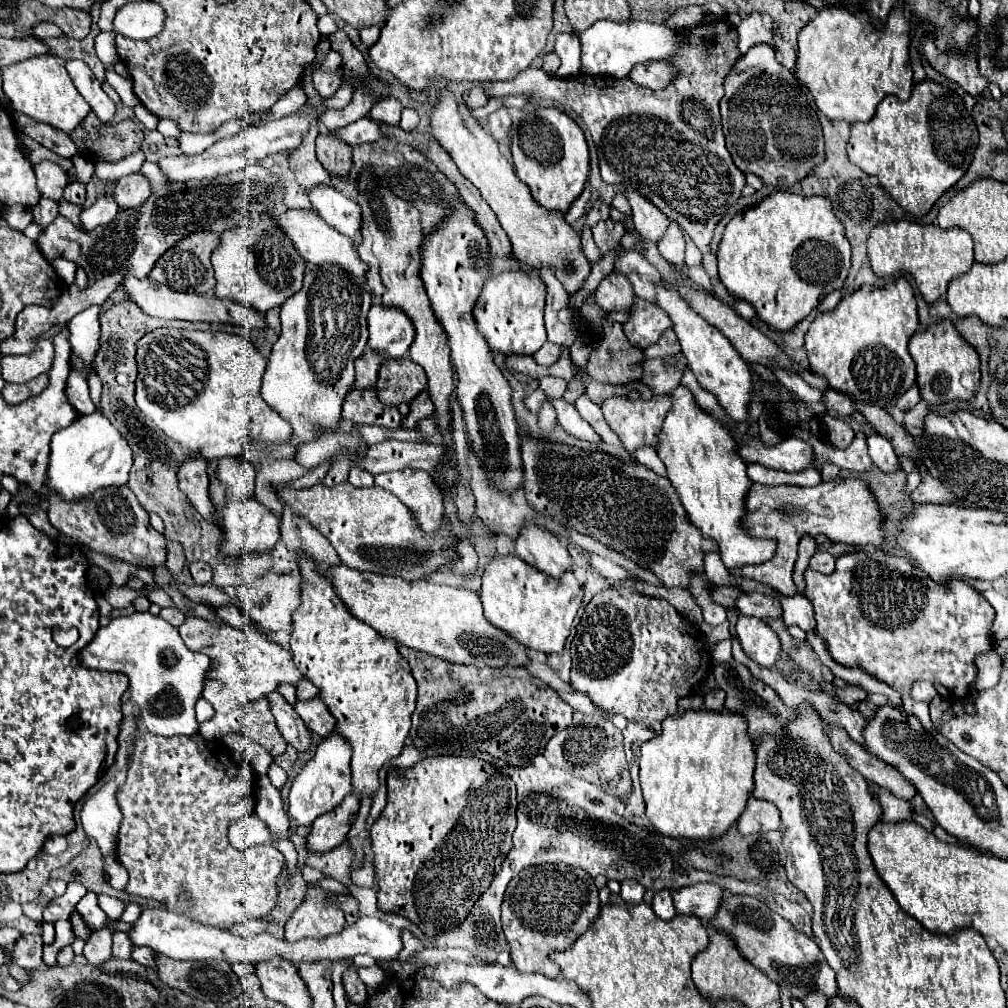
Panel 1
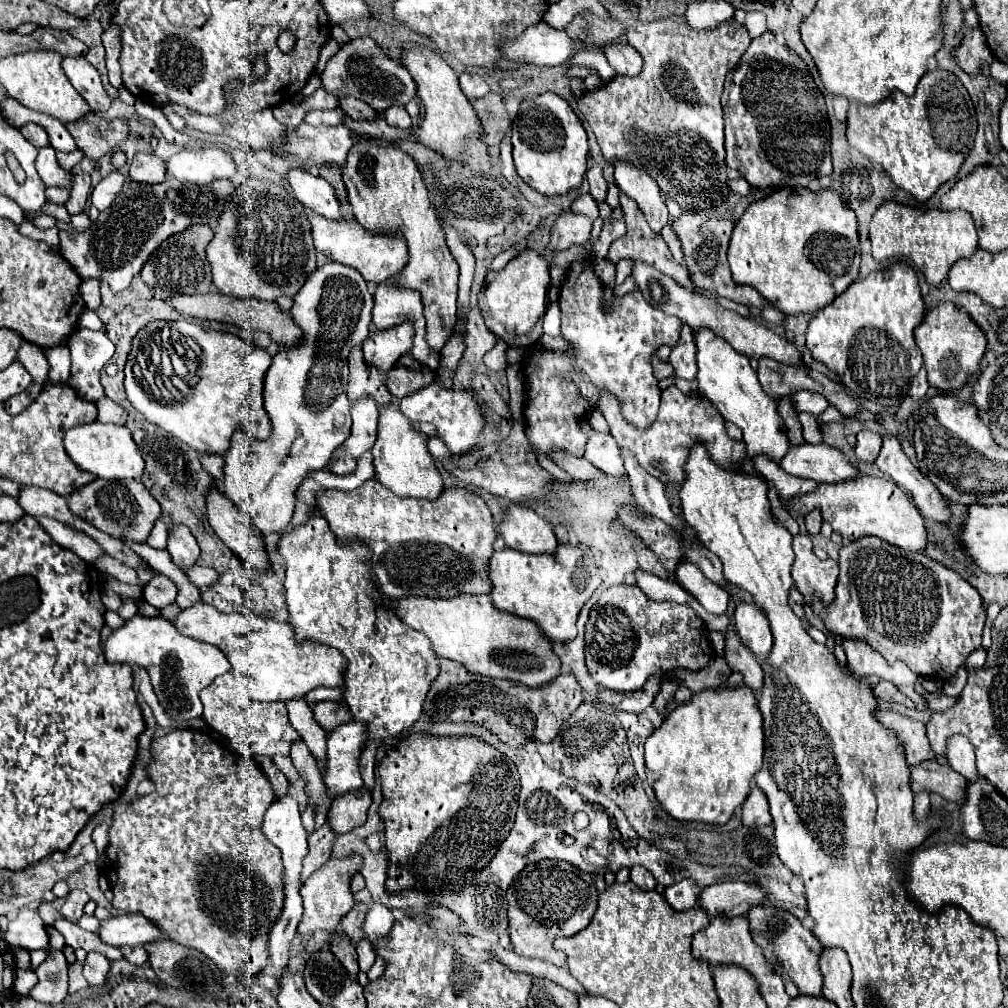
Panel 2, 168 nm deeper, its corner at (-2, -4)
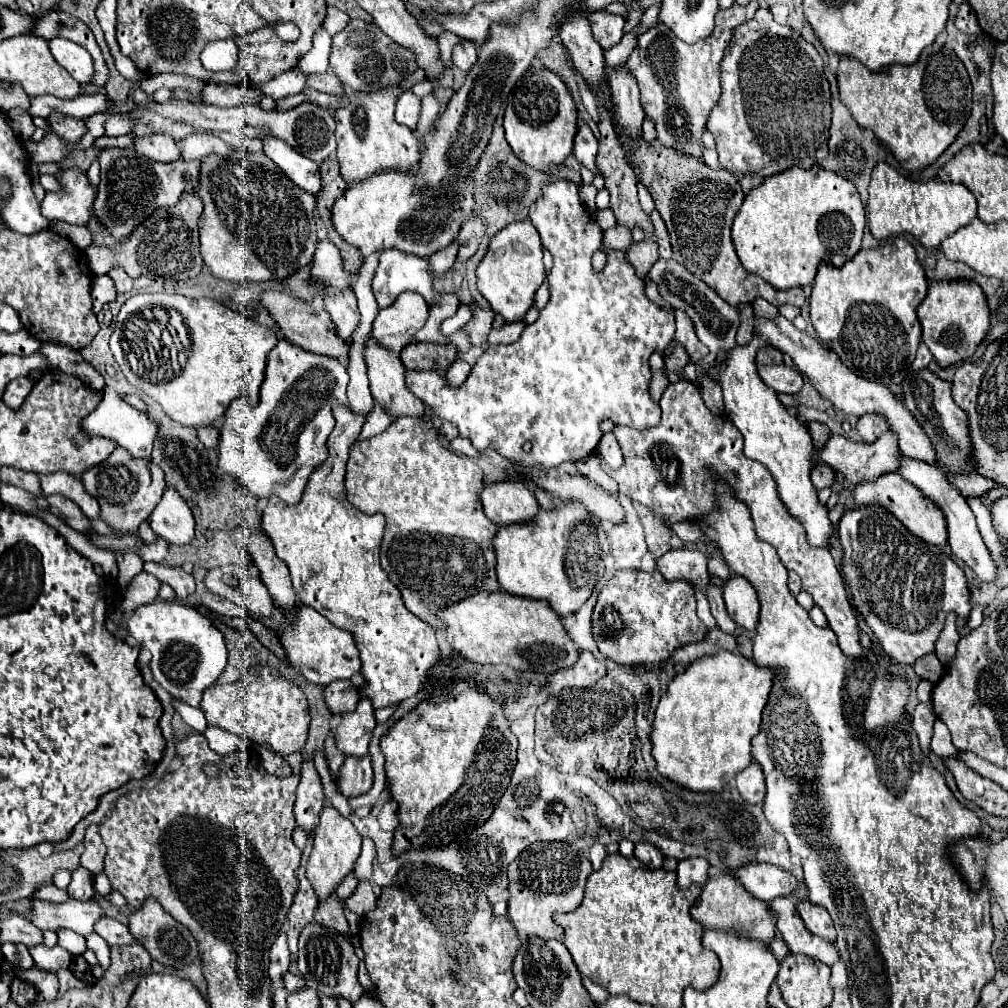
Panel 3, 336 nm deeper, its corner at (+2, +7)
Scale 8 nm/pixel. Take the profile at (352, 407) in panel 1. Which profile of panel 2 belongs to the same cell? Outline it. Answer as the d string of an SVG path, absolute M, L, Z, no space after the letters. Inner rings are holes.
M360 345L350 349L348 367L350 367L350 381L348 381L350 401L358 401L364 395L372 395L378 407L384 407L386 403L392 401L392 395L384 385L384 373L380 373L376 367L370 367L364 361Z

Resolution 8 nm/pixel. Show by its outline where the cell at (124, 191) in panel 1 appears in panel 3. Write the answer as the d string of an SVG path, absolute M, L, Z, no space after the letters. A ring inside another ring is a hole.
M148 134L144 138L134 140L134 148L138 154L156 160L156 162L174 162L180 158L180 150L176 140L166 134Z

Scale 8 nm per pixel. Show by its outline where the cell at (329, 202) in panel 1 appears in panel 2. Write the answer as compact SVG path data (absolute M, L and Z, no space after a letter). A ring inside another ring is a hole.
M290 169L286 173L286 181L290 183L296 199L304 207L316 211L318 215L322 215L326 219L342 219L344 217L342 205L338 205L334 189L320 175L312 175L302 169Z

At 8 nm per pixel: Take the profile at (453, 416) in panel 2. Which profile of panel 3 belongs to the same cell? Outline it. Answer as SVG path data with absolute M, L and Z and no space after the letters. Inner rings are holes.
M556 180L552 184L546 184L542 188L542 196L530 206L530 222L534 224L534 228L538 230L540 238L542 238L542 244L544 248L548 248L554 256L554 268L552 272L548 274L548 284L550 284L550 302L542 308L540 312L540 318L534 322L534 324L528 324L526 330L522 332L522 336L514 342L514 344L508 344L508 346L490 346L484 356L472 366L472 372L468 374L466 382L462 386L452 386L448 384L444 372L440 370L430 370L430 372L406 372L406 388L418 396L426 408L432 410L434 416L442 418L442 420L448 420L452 422L458 432L460 432L460 438L468 438L472 442L472 446L480 452L484 452L488 446L492 446L498 454L502 454L504 458L508 460L516 460L524 466L532 466L532 464L538 464L540 468L554 468L562 462L576 462L576 460L582 460L582 458L588 458L598 440L600 440L600 424L602 420L612 420L614 424L624 424L624 426L630 426L630 428L650 428L650 426L656 426L658 420L660 420L660 406L658 402L650 396L650 382L652 382L652 372L650 372L650 366L648 366L648 358L654 350L666 350L666 346L674 340L674 310L666 310L658 304L654 304L648 296L646 296L646 284L642 278L638 278L634 274L634 268L624 260L626 252L618 252L618 250L612 250L608 252L608 264L602 272L596 272L590 264L592 260L592 254L596 250L602 248L602 230L598 230L598 226L594 224L594 218L590 216L590 212L586 212L586 208L582 206L580 198L578 198L578 186L572 184L572 182L566 182L566 180ZM524 442L532 442L532 452L524 452L522 446Z

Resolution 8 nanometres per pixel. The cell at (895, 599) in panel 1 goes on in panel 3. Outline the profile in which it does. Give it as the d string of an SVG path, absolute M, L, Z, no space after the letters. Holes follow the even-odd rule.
M872 504L864 508L848 508L838 524L838 536L844 548L842 576L848 586L850 602L854 610L866 620L878 644L890 658L898 660L900 664L914 664L918 658L934 652L934 644L944 630L944 622L950 612L968 622L972 604L964 570L940 548L928 548L926 542L912 536L884 508Z

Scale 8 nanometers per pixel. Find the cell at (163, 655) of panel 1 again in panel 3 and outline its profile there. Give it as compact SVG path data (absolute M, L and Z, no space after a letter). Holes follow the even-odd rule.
M164 600L144 604L132 612L126 620L126 628L142 648L150 650L150 670L154 680L158 680L158 684L162 684L162 688L166 688L176 700L184 700L190 706L200 704L204 688L214 684L226 666L228 650L222 632L214 628L210 618L198 614L186 604Z

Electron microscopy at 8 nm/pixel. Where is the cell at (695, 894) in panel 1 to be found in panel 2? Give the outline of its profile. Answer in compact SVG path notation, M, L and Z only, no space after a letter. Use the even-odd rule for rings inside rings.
M728 881L704 887L700 895L700 905L714 915L746 915L752 907L766 901L766 891L756 883Z

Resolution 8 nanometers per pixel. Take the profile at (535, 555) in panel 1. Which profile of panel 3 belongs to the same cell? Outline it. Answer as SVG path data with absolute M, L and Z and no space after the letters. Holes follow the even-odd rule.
M504 480L498 484L484 486L480 494L484 514L496 526L528 524L538 514L540 506L534 492L522 484L522 480Z

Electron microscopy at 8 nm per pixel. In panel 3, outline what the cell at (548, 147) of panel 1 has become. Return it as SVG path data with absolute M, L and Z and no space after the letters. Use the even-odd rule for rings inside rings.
M528 70L518 80L506 100L504 130L514 154L530 168L548 172L552 166L562 166L564 160L574 152L574 136L578 132L578 122L574 100L560 76L550 70Z

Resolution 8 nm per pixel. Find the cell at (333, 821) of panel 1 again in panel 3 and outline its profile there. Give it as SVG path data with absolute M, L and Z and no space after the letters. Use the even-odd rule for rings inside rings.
M348 756L340 768L338 792L346 798L356 798L372 788L372 764L370 756L354 758Z

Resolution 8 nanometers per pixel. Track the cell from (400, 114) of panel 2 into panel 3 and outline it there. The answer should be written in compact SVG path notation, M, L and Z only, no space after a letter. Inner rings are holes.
M410 90L400 94L398 102L396 102L396 120L398 120L398 124L404 124L410 130L414 130L416 122L418 122L418 114L420 114L420 100Z

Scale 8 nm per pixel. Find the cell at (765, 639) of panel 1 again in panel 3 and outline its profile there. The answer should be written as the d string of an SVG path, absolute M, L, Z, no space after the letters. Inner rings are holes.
M732 576L724 584L724 602L730 618L744 630L754 632L760 616L760 602L756 590L742 576Z

